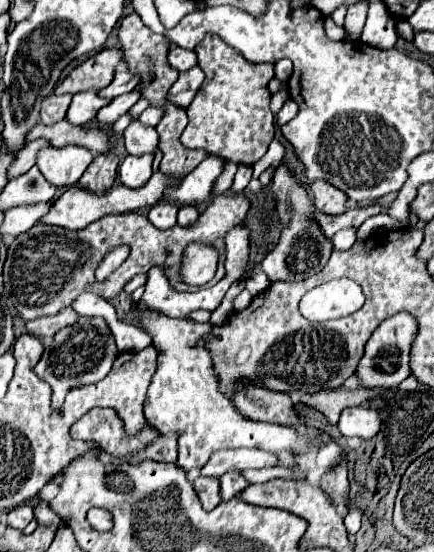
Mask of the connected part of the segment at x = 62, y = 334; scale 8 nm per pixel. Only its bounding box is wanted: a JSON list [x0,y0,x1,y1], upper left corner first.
[34,317,118,413]

